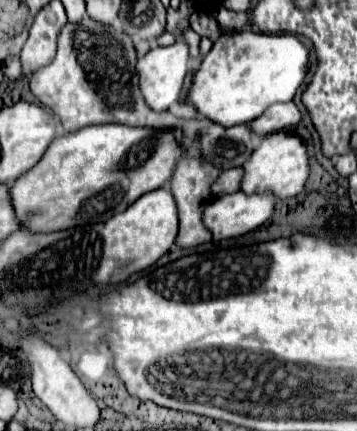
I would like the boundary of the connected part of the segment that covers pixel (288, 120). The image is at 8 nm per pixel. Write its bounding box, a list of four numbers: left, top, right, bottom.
[251,102,301,136]

